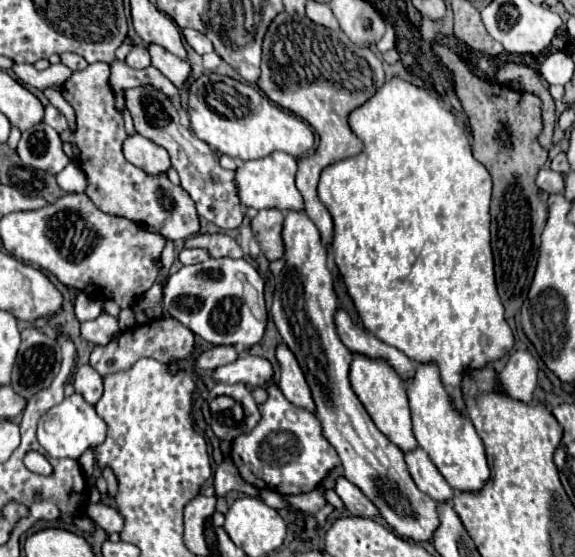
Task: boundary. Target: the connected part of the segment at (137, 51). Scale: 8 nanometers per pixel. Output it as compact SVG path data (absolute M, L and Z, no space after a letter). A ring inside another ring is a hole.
M134 47L128 55L126 55L126 63L132 69L144 69L150 65L150 57L148 57L148 49L146 47Z

